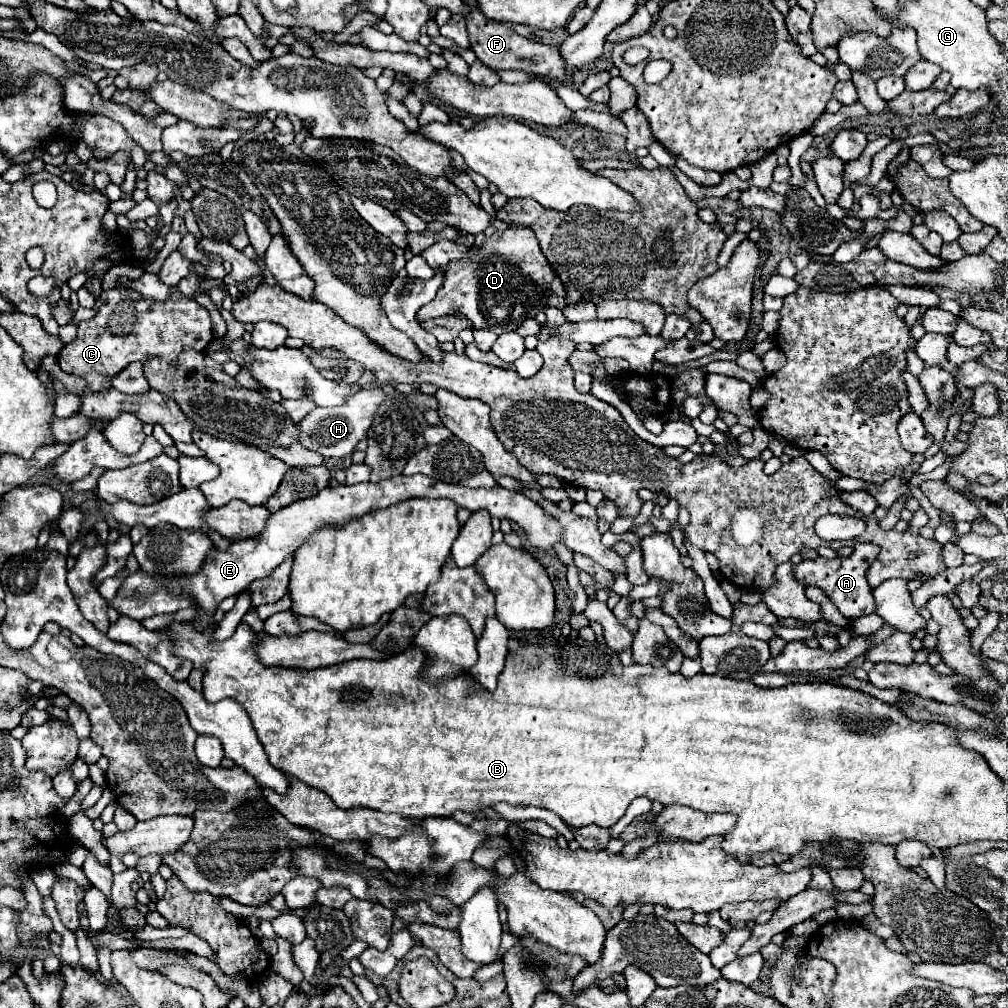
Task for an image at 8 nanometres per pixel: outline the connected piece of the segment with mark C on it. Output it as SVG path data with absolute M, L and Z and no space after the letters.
M173 287L173 295L169 295L167 301L131 301L127 289L111 289L101 293L95 307L99 313L93 319L79 323L77 339L65 345L57 355L61 369L69 375L83 377L91 391L109 391L111 379L133 361L151 357L173 361L181 353L181 347L191 345L195 351L203 351L205 345L213 341L209 311L197 301L181 295L177 287Z

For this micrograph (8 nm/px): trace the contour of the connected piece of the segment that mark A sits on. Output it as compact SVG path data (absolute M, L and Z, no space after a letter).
M857 543L853 547L853 553L849 557L835 557L835 559L803 559L799 565L793 567L793 577L803 587L819 587L831 603L841 611L841 615L849 621L855 621L857 617L865 613L875 613L875 599L871 595L871 587L867 583L867 569L871 567L873 559L877 559L879 547L873 543Z

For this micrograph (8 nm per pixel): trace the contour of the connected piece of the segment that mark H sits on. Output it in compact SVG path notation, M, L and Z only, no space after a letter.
M373 387L373 389L361 389L359 393L351 395L343 405L339 407L315 407L311 413L307 413L299 423L299 437L297 443L301 443L305 449L309 451L317 451L321 457L333 457L333 459L341 459L353 453L355 445L367 435L367 429L373 423L373 415L377 411L377 407L387 399L387 395L383 393L381 387Z

